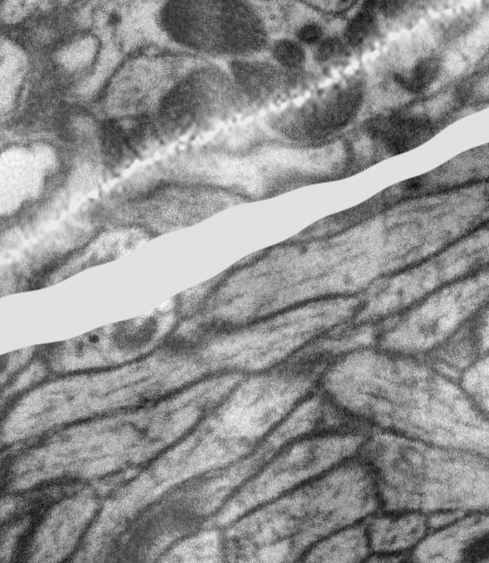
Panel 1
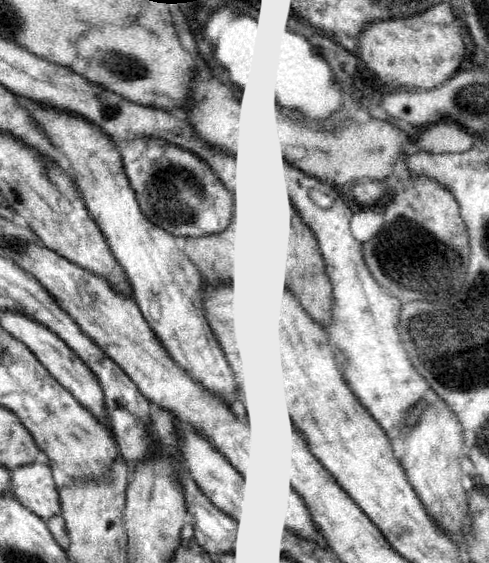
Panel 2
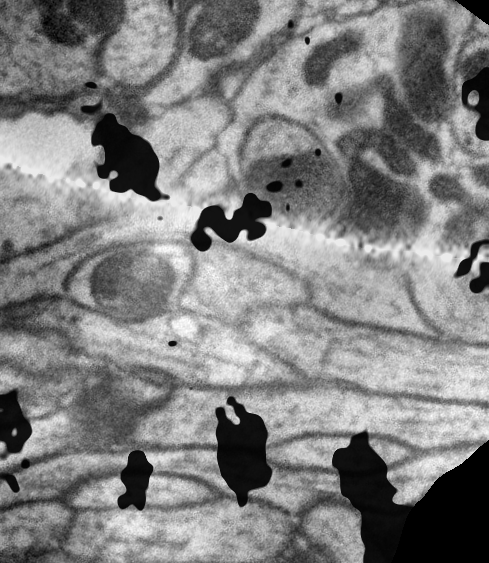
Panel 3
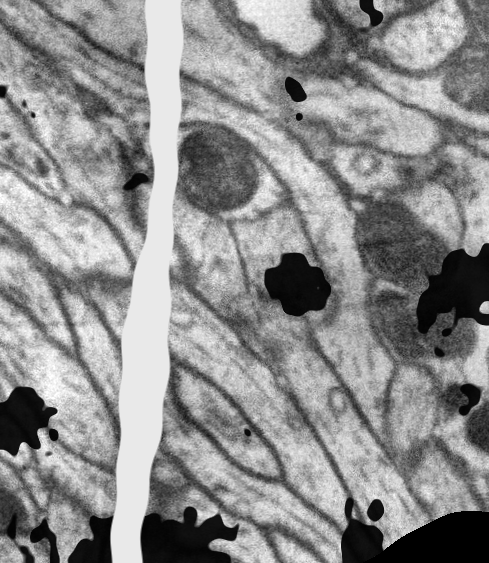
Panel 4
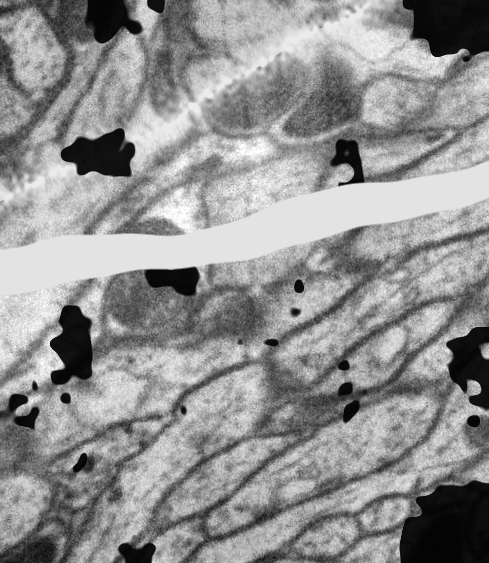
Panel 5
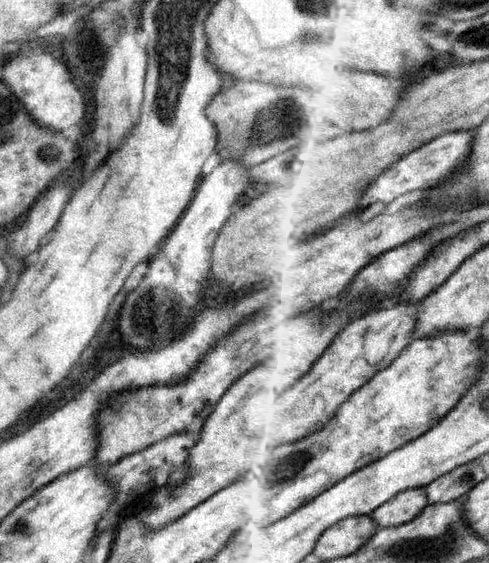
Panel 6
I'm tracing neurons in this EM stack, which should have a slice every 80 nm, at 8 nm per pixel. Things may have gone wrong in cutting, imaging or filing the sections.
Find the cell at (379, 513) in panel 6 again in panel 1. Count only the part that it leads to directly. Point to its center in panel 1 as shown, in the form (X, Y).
(390, 534)

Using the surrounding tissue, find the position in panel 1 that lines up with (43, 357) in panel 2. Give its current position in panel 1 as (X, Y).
(258, 500)

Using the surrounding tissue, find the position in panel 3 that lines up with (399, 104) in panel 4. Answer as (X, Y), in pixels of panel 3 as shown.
(180, 103)

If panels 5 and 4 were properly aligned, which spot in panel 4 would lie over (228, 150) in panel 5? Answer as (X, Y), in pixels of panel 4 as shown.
(340, 232)

